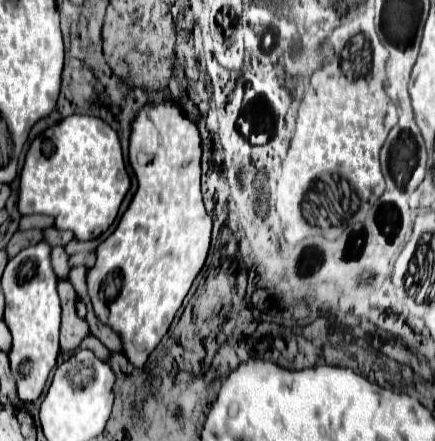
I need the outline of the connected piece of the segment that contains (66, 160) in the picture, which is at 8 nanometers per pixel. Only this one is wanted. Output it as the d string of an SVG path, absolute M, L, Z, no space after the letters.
M69 115L39 135L25 155L19 179L19 213L55 217L55 227L71 229L79 241L97 239L109 229L131 187L117 133L91 115Z

